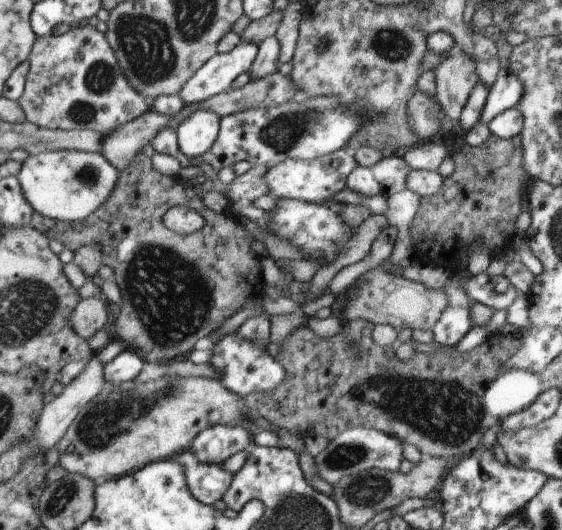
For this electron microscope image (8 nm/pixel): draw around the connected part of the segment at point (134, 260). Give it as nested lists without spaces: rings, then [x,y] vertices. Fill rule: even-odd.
[[[137,152],[133,161],[120,171],[119,179],[111,195],[95,210],[95,215],[87,219],[87,227],[81,221],[71,223],[73,231],[67,237],[67,247],[77,251],[86,245],[99,244],[102,247],[102,265],[111,267],[115,273],[115,283],[119,287],[123,305],[118,315],[114,315],[117,341],[125,345],[141,349],[145,352],[145,362],[161,363],[186,357],[199,339],[211,337],[241,307],[247,305],[251,292],[261,280],[261,258],[251,252],[253,235],[238,223],[229,212],[215,213],[211,211],[193,185],[193,197],[187,193],[183,197],[183,189],[177,195],[179,181],[173,176],[163,175],[153,168],[151,158]],[[185,205],[198,211],[204,219],[204,226],[188,235],[179,235],[163,225],[165,212],[175,206]]]

